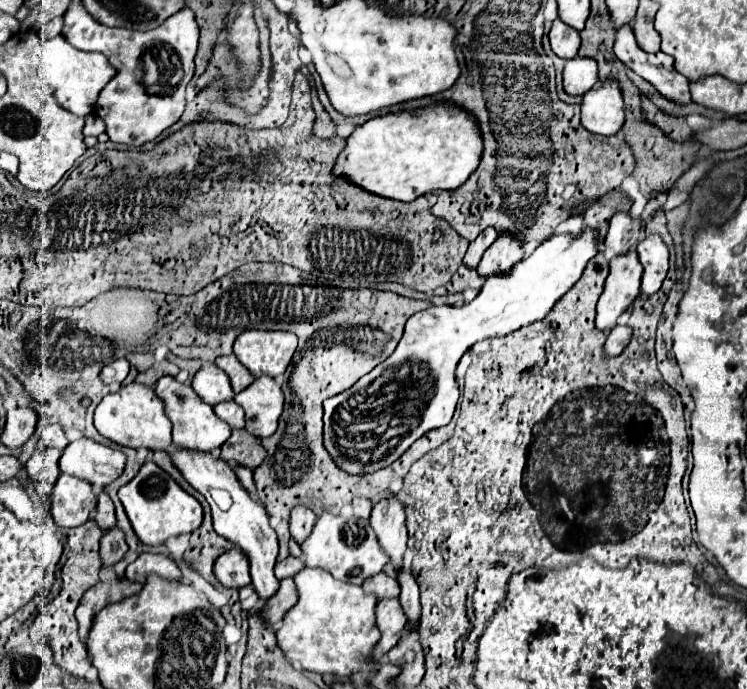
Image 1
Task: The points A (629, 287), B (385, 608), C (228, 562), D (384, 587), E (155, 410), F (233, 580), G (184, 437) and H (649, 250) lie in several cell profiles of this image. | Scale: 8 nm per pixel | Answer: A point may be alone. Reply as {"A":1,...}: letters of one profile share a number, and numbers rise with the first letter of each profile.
{"A":1,"B":2,"C":3,"D":4,"E":5,"F":3,"G":6,"H":7}

